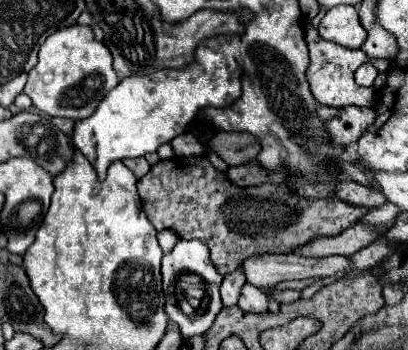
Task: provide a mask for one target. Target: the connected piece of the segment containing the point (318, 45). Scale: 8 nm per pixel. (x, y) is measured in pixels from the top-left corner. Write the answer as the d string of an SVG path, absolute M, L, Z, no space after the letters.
M307 22L305 26L305 42L309 46L309 70L307 70L307 78L311 84L311 92L315 94L315 98L323 104L323 106L333 106L333 108L345 108L345 106L375 106L375 88L363 88L357 86L357 82L353 80L353 72L359 68L359 64L363 62L371 62L378 71L387 71L391 67L391 62L385 59L372 59L365 56L361 50L347 50L343 46L337 46L335 42L327 42L317 34L317 28Z

